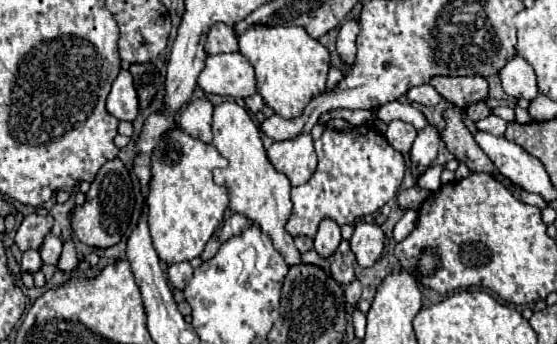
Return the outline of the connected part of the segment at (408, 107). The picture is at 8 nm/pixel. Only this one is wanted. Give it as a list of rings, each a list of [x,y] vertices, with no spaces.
[[[399,100],[389,102],[389,104],[381,106],[381,108],[377,108],[375,114],[377,114],[379,120],[385,120],[387,124],[393,122],[393,120],[409,122],[409,124],[415,126],[415,130],[421,130],[421,128],[425,128],[429,124],[419,108],[415,108],[413,104],[407,104],[407,102],[399,102]]]

